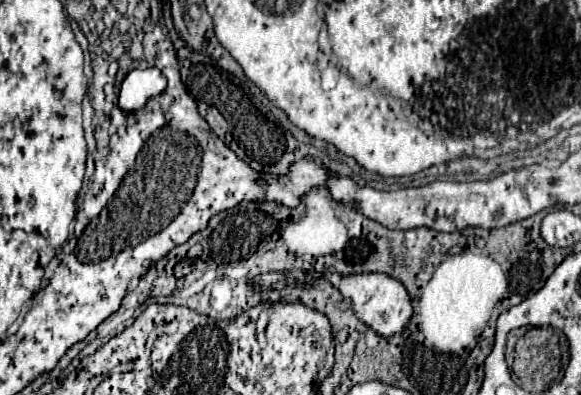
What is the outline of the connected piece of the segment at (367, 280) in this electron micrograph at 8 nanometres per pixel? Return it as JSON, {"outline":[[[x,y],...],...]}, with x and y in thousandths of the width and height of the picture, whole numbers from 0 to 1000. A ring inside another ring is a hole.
{"outline":[[[559,691],[559,706],[570,711],[594,752],[601,752],[608,762],[611,797],[625,818],[632,818],[645,843],[652,843],[659,853],[673,853],[687,838],[694,838],[711,797],[707,757],[704,757],[697,727],[670,696],[639,691],[639,696],[604,696],[604,706],[583,706],[583,696]]]}

